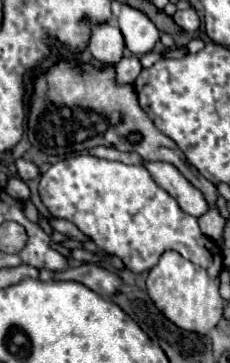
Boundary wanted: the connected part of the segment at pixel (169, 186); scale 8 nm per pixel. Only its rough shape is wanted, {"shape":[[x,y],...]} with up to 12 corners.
{"shape":[[146,161],[148,173],[186,213],[208,209],[204,195],[170,163]]}

